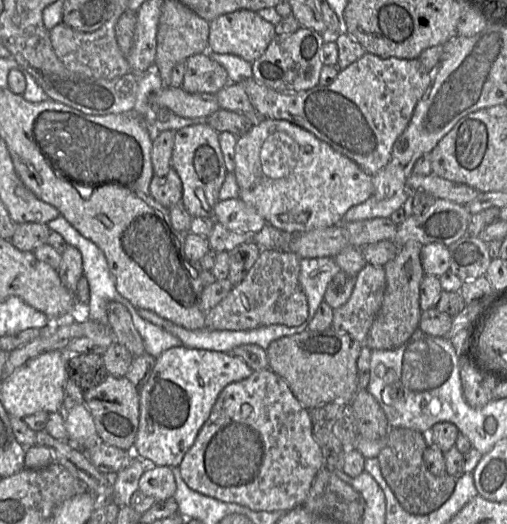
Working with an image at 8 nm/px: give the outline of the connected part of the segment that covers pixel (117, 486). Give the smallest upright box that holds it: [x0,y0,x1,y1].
[112,457,156,507]

